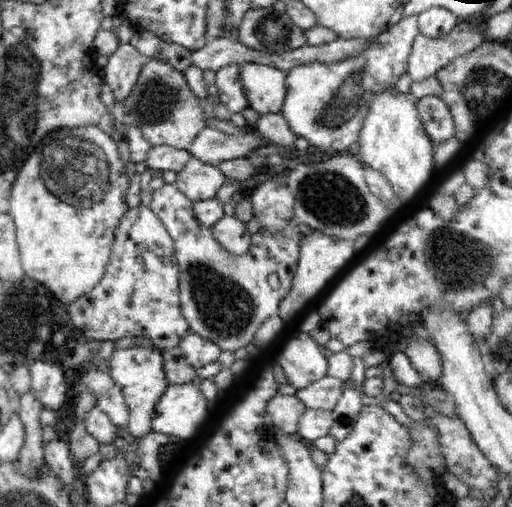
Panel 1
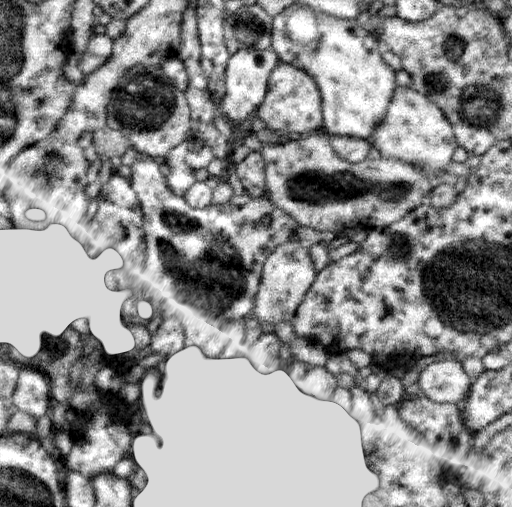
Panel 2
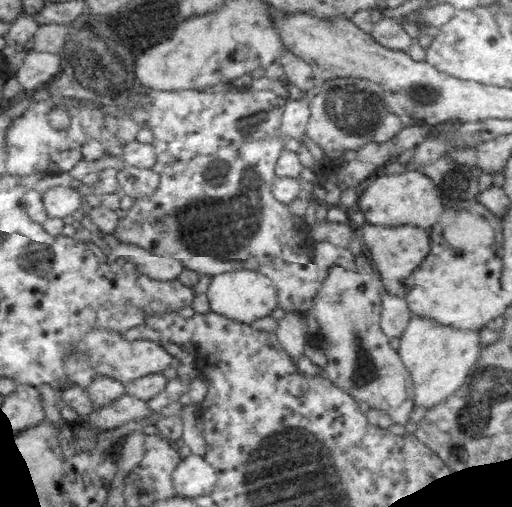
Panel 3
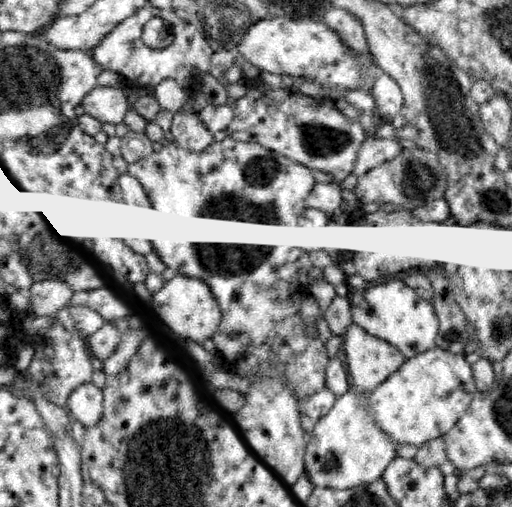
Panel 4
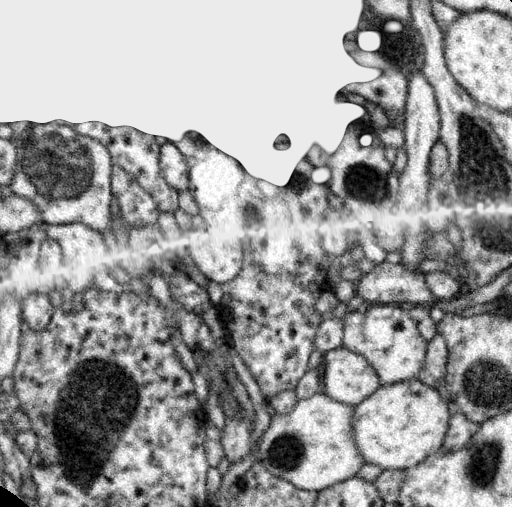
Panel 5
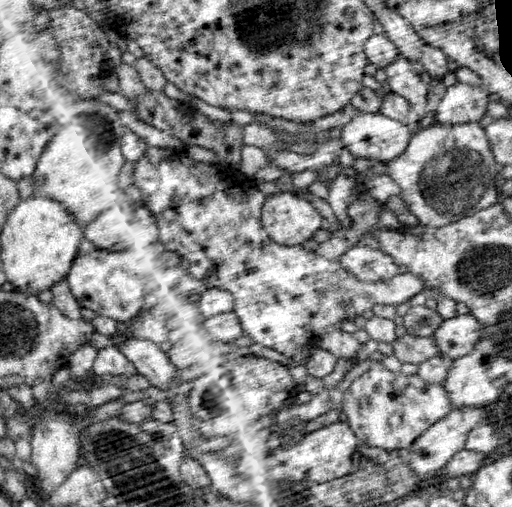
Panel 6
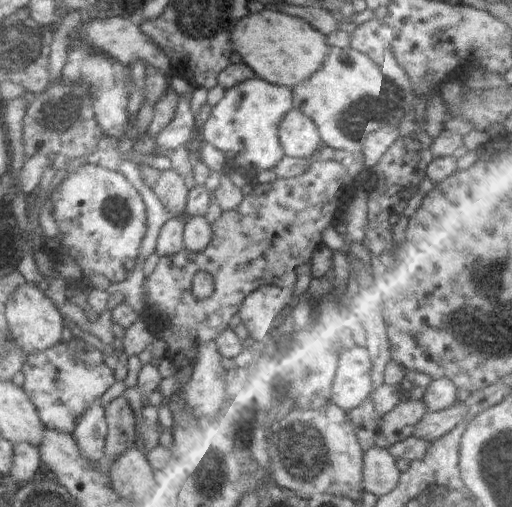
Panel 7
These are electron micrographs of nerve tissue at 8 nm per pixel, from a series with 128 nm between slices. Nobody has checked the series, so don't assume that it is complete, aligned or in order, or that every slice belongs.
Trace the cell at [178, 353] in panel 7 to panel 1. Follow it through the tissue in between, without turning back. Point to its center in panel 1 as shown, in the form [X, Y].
[222, 298]

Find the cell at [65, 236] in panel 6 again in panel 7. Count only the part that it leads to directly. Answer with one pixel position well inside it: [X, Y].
[281, 49]

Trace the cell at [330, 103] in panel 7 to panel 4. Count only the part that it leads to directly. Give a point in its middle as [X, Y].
[344, 449]

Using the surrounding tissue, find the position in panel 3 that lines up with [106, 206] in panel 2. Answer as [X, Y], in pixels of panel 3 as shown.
[246, 102]

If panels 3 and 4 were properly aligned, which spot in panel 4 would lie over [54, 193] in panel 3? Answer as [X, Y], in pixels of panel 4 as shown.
[111, 99]

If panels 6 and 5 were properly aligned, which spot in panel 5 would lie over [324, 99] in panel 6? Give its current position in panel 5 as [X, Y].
[109, 309]

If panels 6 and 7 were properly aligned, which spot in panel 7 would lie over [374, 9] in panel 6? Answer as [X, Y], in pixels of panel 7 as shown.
[484, 392]

